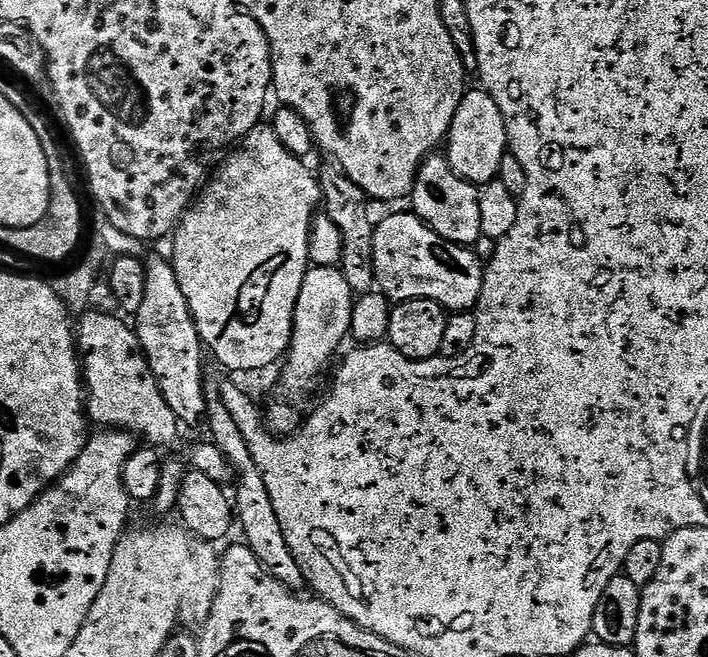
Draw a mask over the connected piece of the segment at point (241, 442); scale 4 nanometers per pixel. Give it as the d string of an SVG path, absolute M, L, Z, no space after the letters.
M212 378L205 379L204 393L206 394L206 408L208 414L206 425L212 431L211 443L226 454L230 466L236 472L234 489L234 516L238 521L238 528L244 531L243 543L247 544L249 550L262 562L262 566L271 576L278 578L286 587L294 593L300 594L305 591L306 581L302 574L302 566L290 554L290 545L286 543L286 534L282 534L282 525L278 522L278 510L274 510L274 498L270 490L266 490L266 478L262 478L262 470L256 460L250 456L250 445L242 434L242 429L234 422L230 410L226 408L226 402L222 400L220 393L221 381Z

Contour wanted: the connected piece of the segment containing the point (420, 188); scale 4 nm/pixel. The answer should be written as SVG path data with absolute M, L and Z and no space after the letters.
M433 154L424 161L412 187L410 203L411 211L450 242L472 246L482 233L480 188L460 177L450 166L447 155Z

